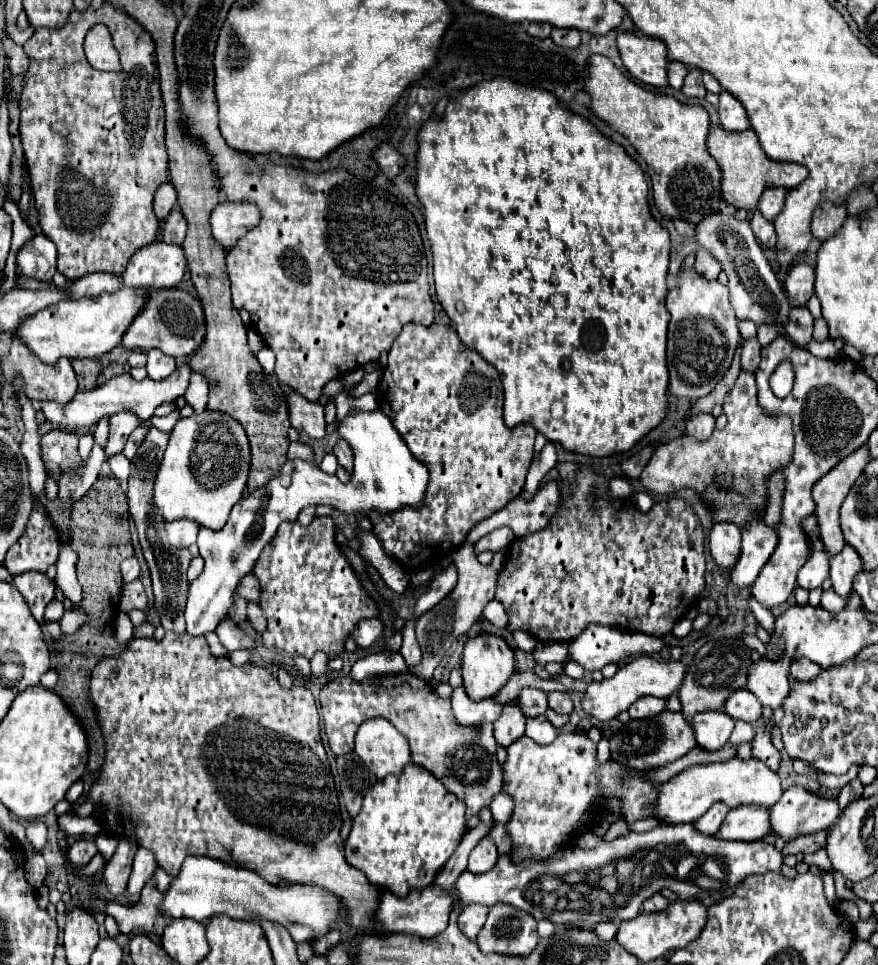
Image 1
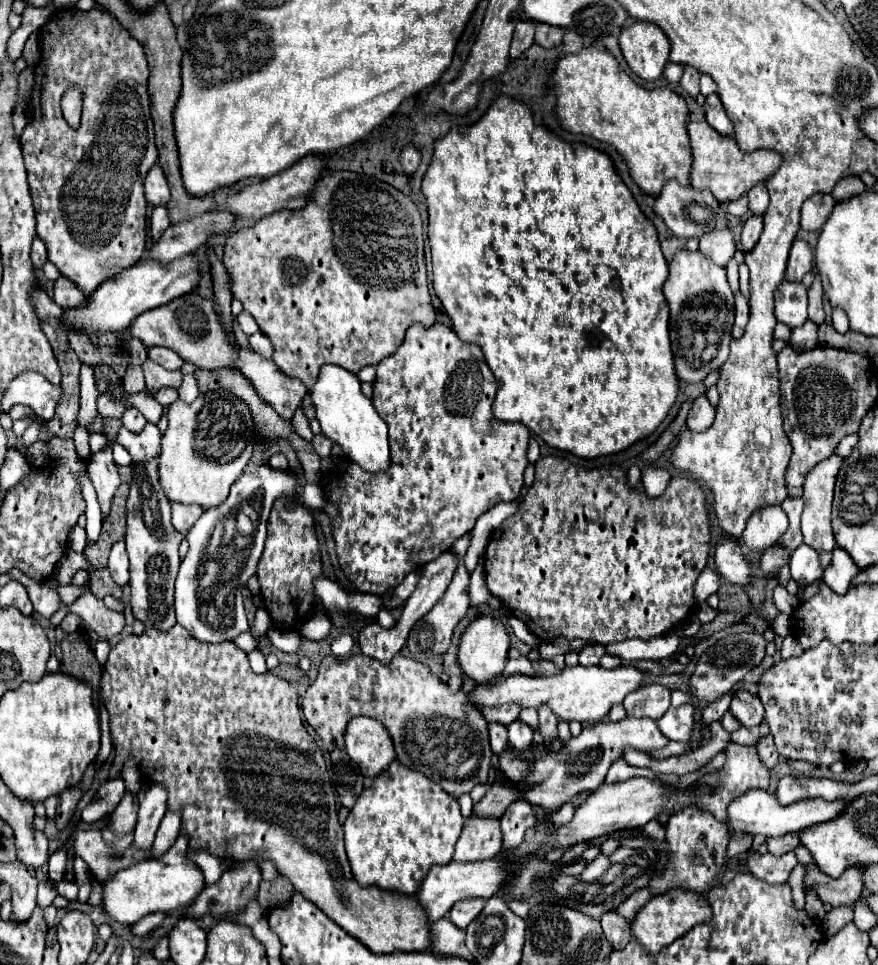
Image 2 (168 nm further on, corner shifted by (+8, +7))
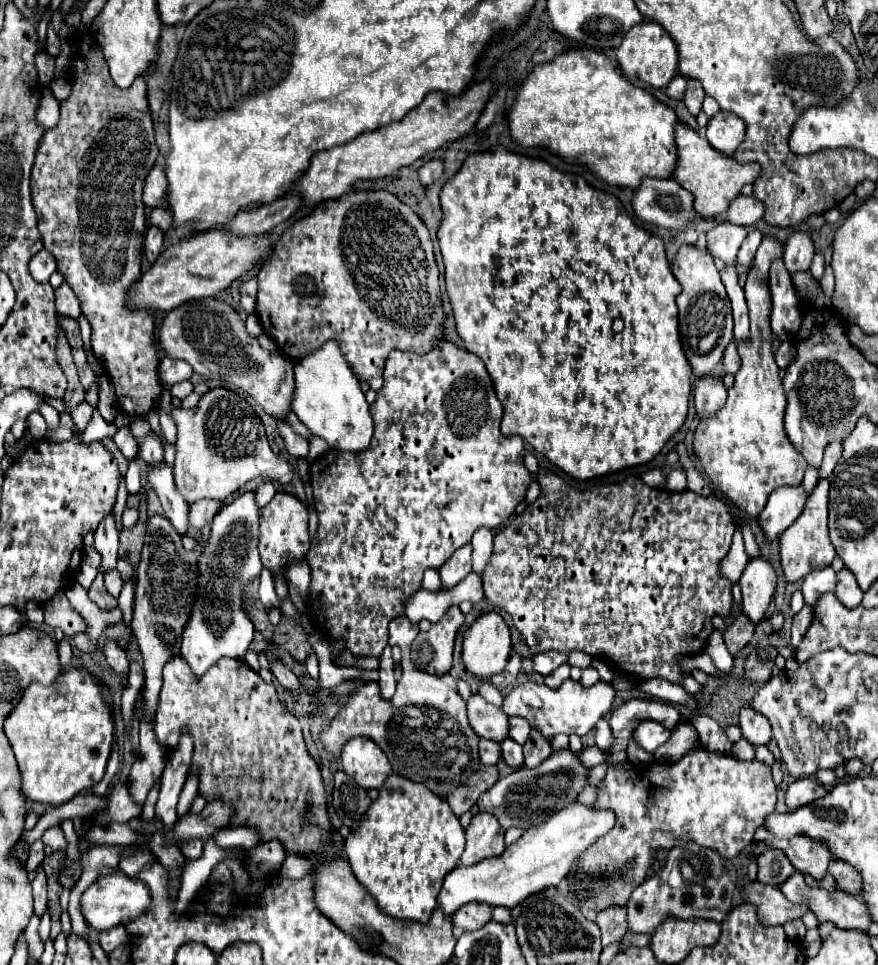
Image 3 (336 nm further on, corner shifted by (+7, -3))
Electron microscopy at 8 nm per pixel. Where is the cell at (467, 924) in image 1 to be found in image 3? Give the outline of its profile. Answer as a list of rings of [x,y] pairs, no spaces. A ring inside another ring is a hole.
[[[473,902],[473,906],[465,906],[461,910],[457,910],[457,914],[453,914],[451,922],[453,926],[461,928],[463,932],[471,932],[471,930],[479,930],[481,926],[485,926],[485,922],[489,922],[491,918],[491,908],[481,904],[477,906],[477,902]]]

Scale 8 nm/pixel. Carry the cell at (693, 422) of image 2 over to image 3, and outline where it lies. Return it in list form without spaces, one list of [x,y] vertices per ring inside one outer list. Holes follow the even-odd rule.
[[[713,376],[699,378],[695,382],[695,396],[693,396],[699,420],[705,420],[717,414],[725,404],[725,398],[727,398],[727,390],[719,378],[713,378]]]

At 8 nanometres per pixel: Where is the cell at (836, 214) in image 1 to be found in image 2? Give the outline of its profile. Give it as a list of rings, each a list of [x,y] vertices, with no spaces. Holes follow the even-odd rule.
[[[814,194],[802,204],[802,228],[804,230],[820,230],[824,226],[824,220],[832,214],[834,208],[832,194]]]

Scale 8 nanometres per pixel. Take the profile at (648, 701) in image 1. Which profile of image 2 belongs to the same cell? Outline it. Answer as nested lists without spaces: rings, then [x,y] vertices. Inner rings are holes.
[[[648,684],[624,698],[628,716],[658,720],[670,708],[670,690],[660,684]]]

